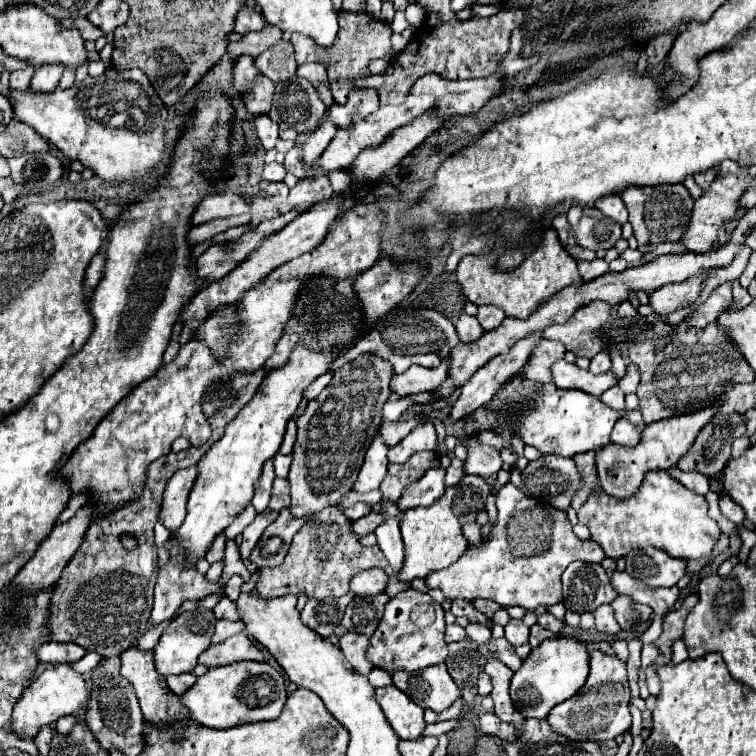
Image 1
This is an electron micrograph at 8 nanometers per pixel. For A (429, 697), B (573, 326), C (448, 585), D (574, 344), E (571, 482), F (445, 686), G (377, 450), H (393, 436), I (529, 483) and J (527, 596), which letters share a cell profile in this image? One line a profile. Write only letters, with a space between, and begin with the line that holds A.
A F
B D
C J
E I
G
H

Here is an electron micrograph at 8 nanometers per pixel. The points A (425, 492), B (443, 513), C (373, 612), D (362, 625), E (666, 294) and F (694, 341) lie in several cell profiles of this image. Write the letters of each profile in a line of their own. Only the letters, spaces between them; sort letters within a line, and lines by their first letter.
A
B
C D
E
F

